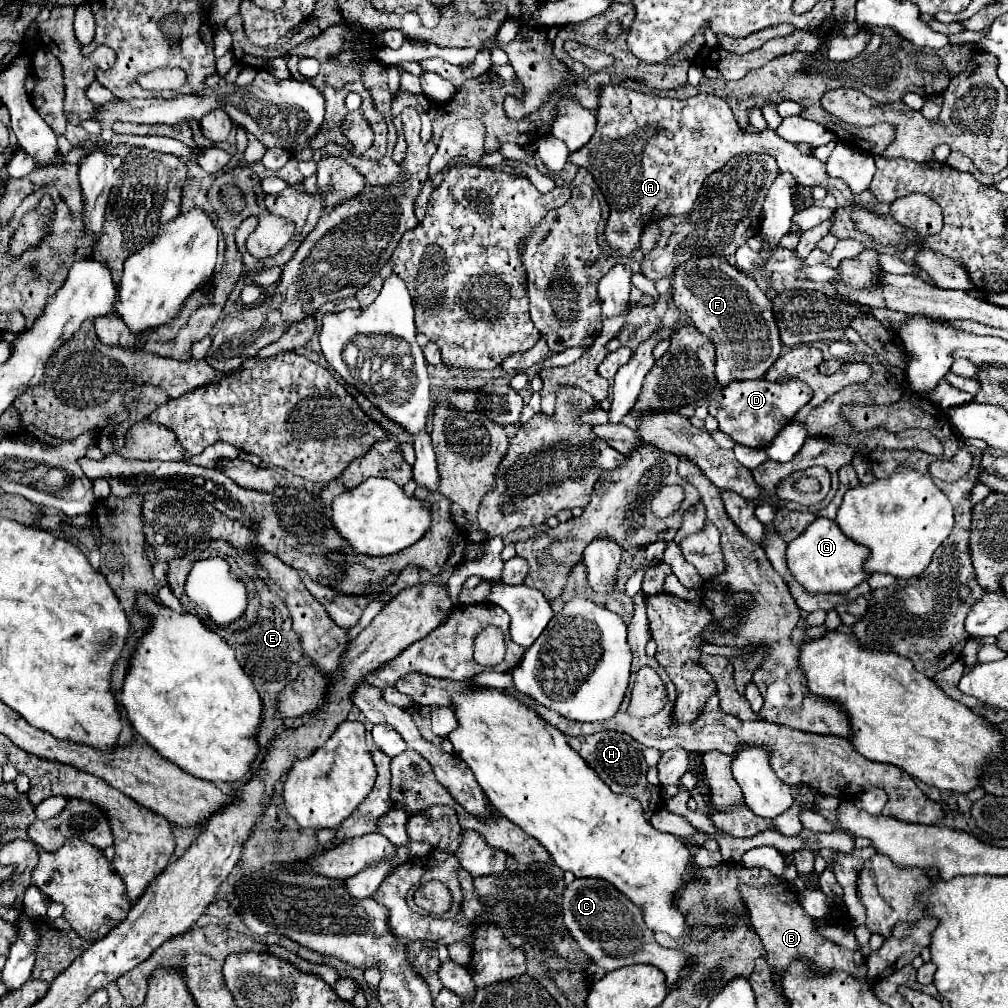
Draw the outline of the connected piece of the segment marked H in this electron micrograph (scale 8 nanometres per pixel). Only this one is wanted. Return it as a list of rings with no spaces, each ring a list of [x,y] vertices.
[[[599,732],[599,734],[591,734],[591,736],[571,736],[567,738],[571,748],[575,752],[579,752],[579,756],[599,774],[599,778],[603,778],[603,782],[615,792],[615,794],[629,794],[631,798],[639,800],[647,806],[651,788],[649,782],[645,778],[647,774],[647,764],[643,758],[643,746],[639,742],[635,742],[631,736],[621,734],[621,732]]]

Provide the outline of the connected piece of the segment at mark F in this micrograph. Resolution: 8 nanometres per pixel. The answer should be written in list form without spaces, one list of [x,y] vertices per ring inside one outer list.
[[[703,256],[679,264],[673,274],[673,304],[693,320],[693,326],[707,334],[717,348],[715,378],[721,386],[733,380],[763,378],[781,356],[781,338],[773,306],[765,290],[721,256]]]

